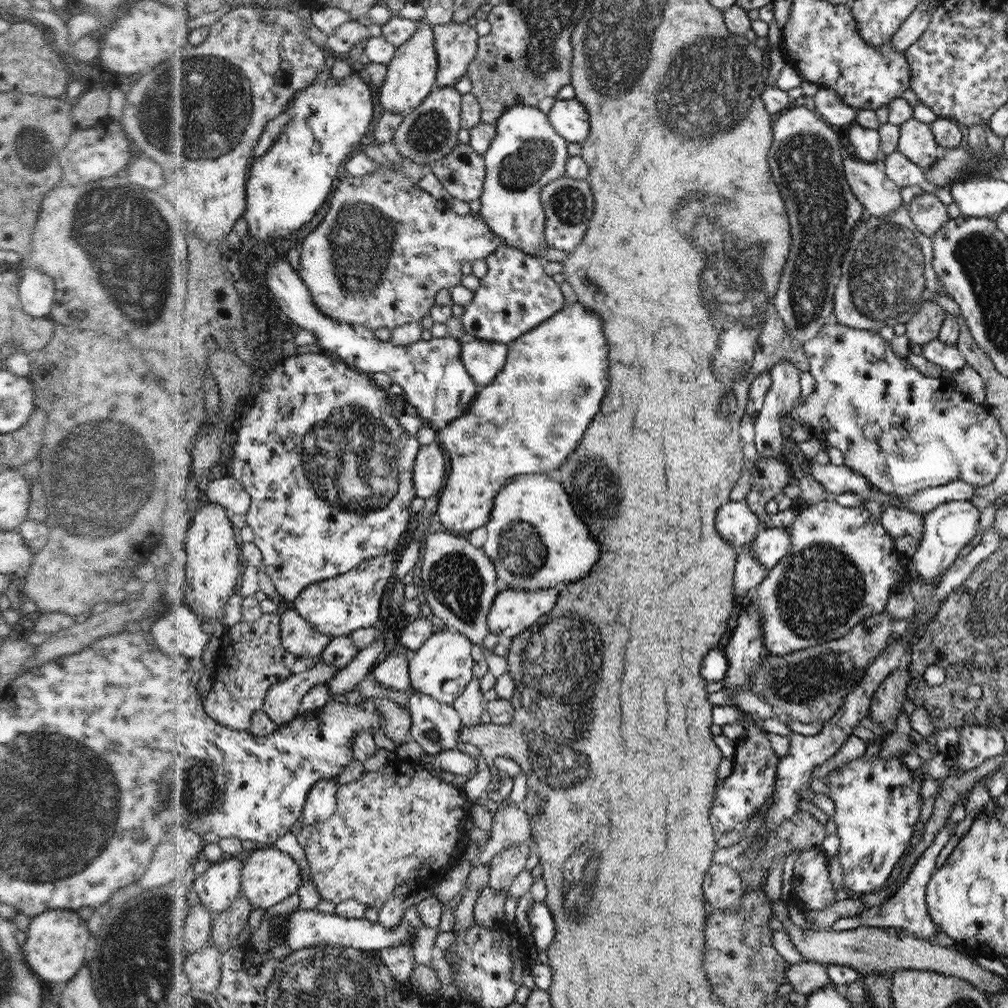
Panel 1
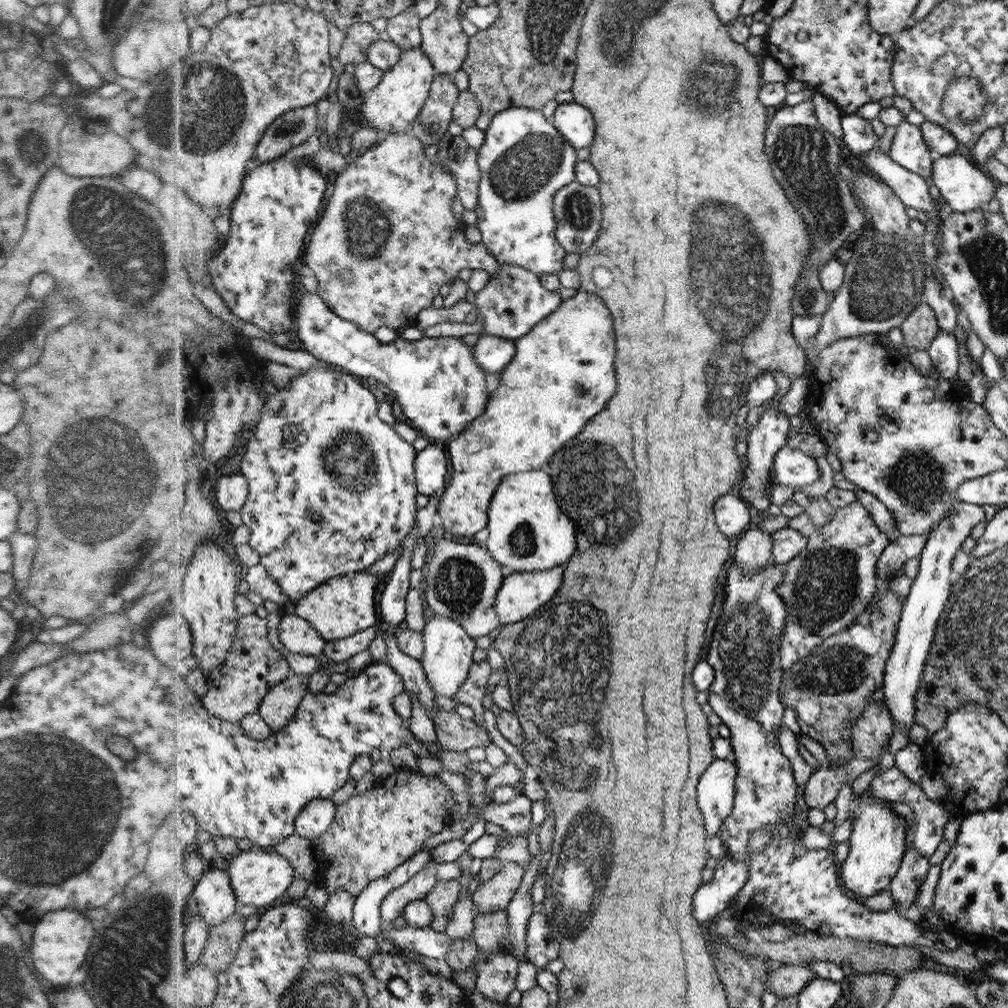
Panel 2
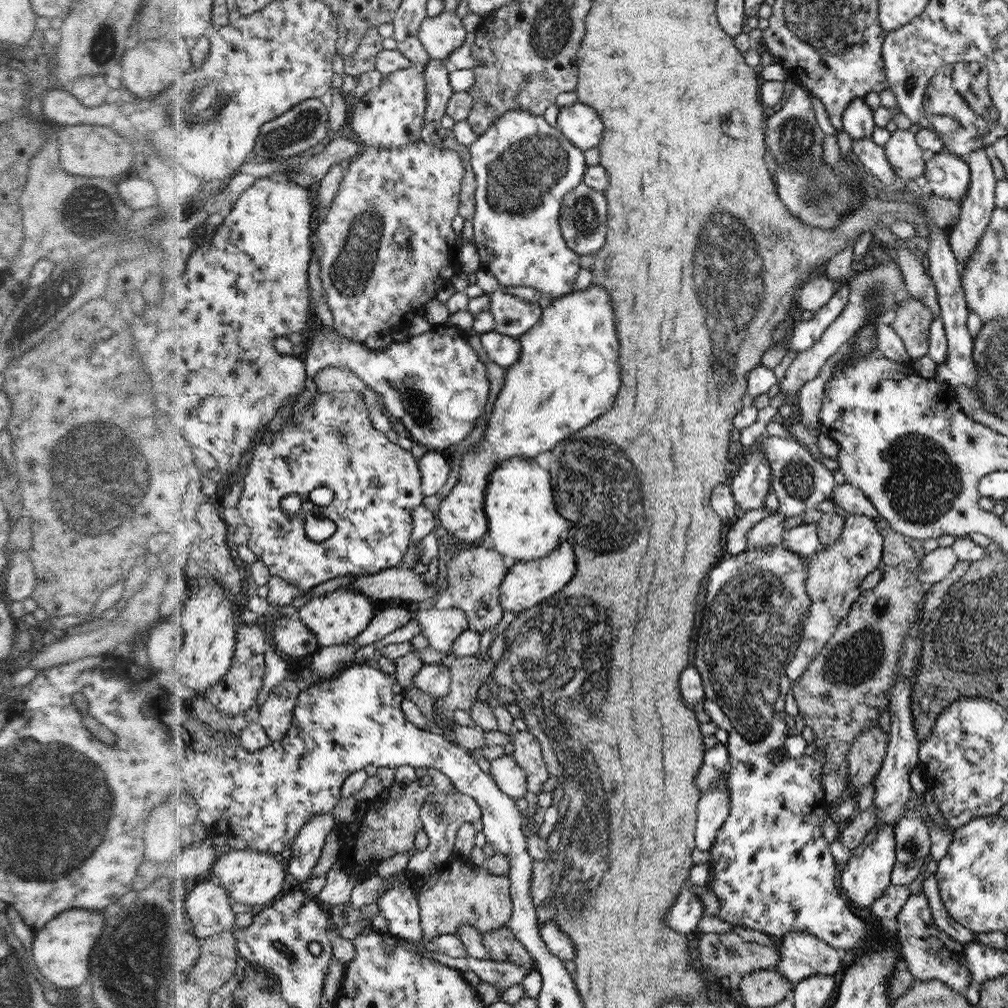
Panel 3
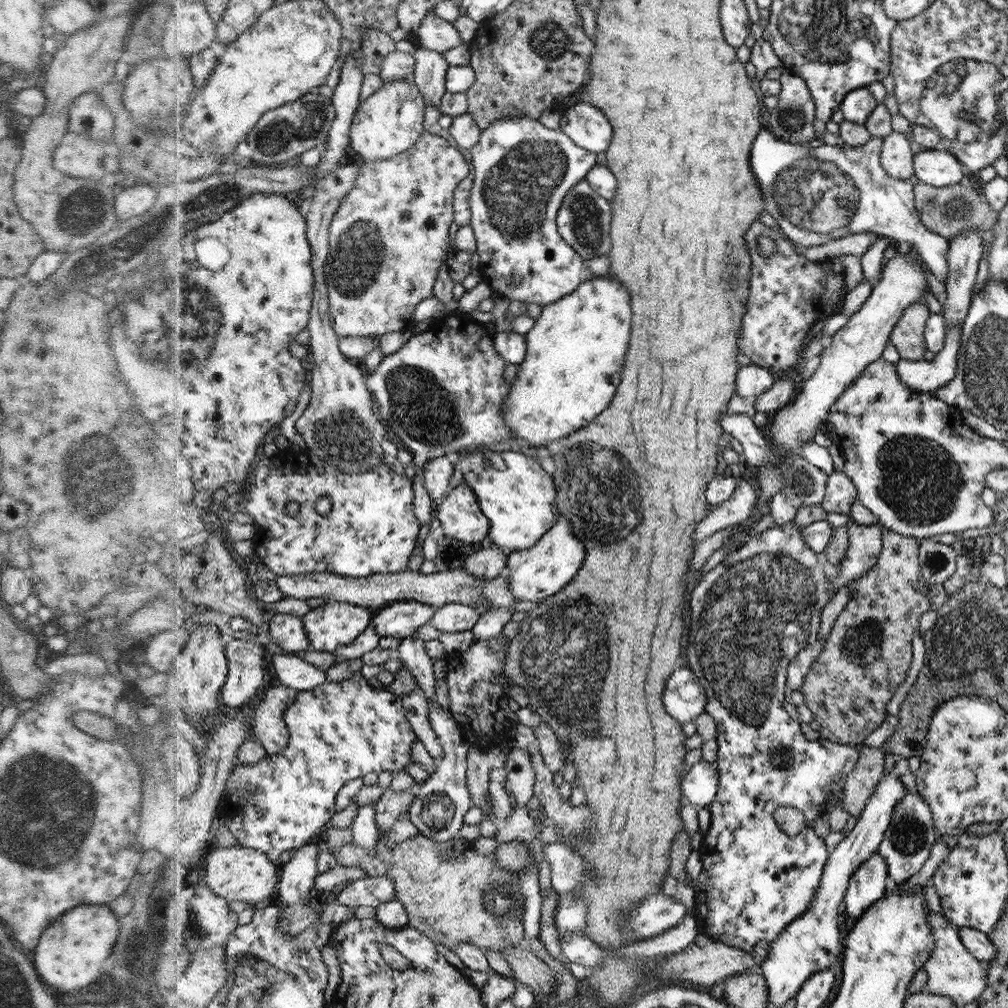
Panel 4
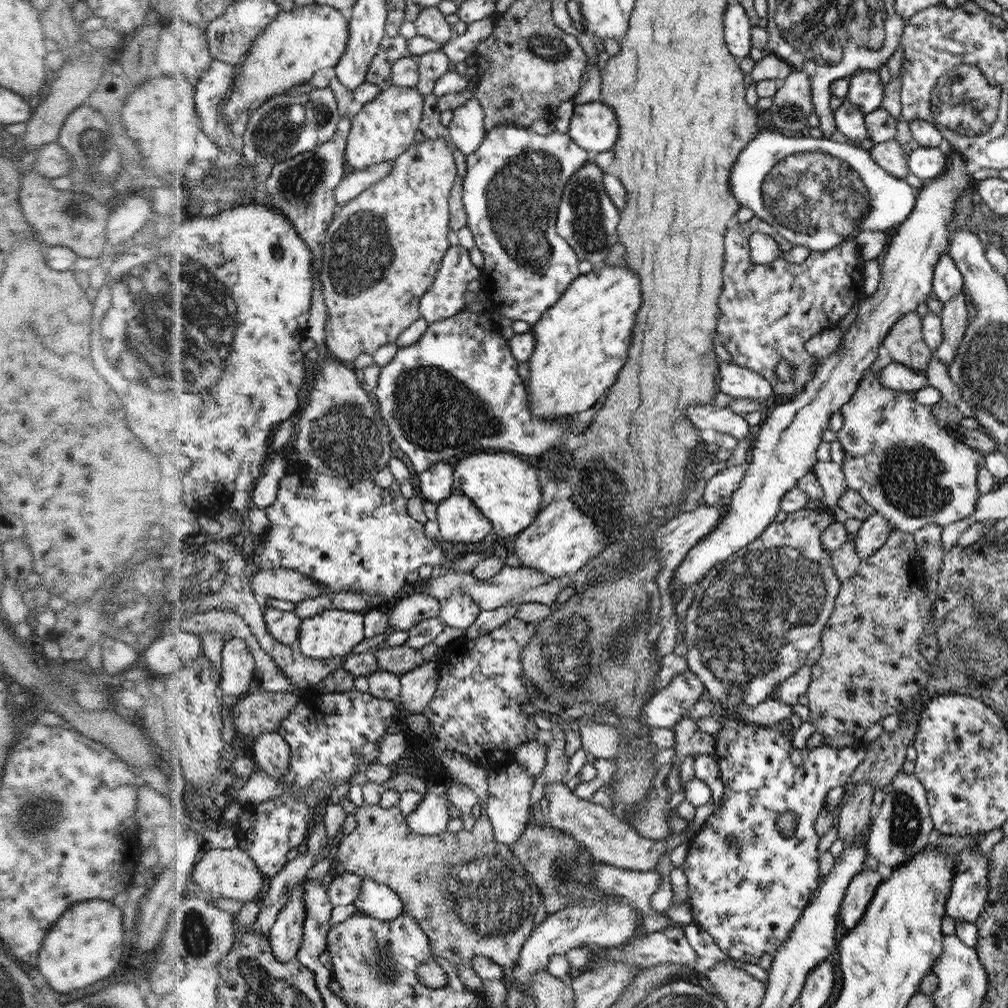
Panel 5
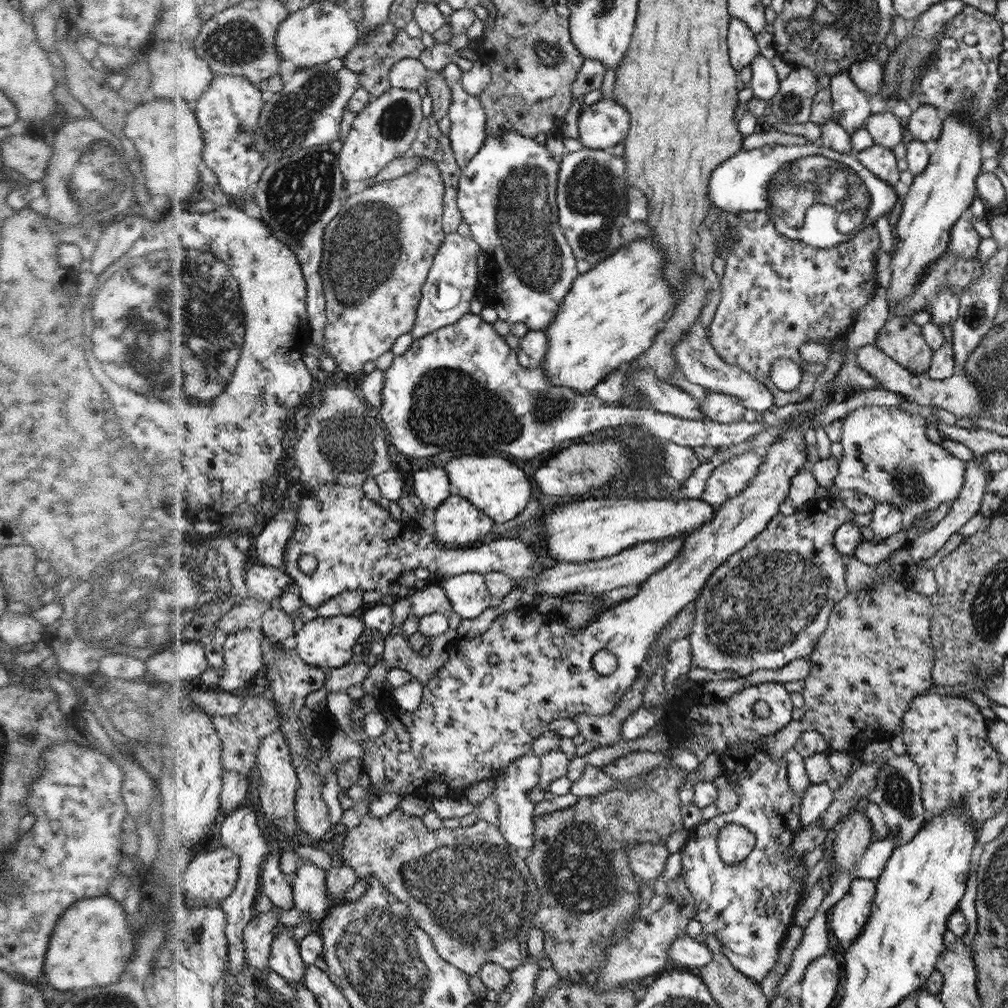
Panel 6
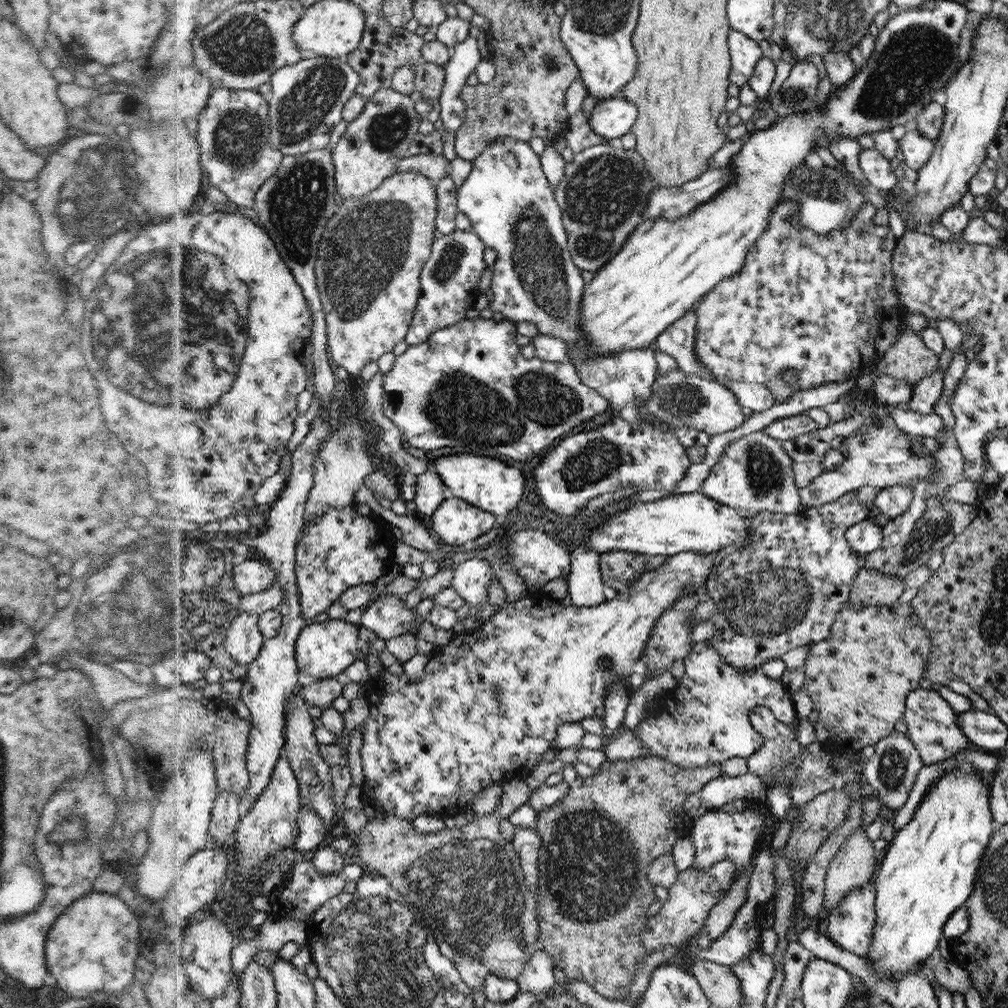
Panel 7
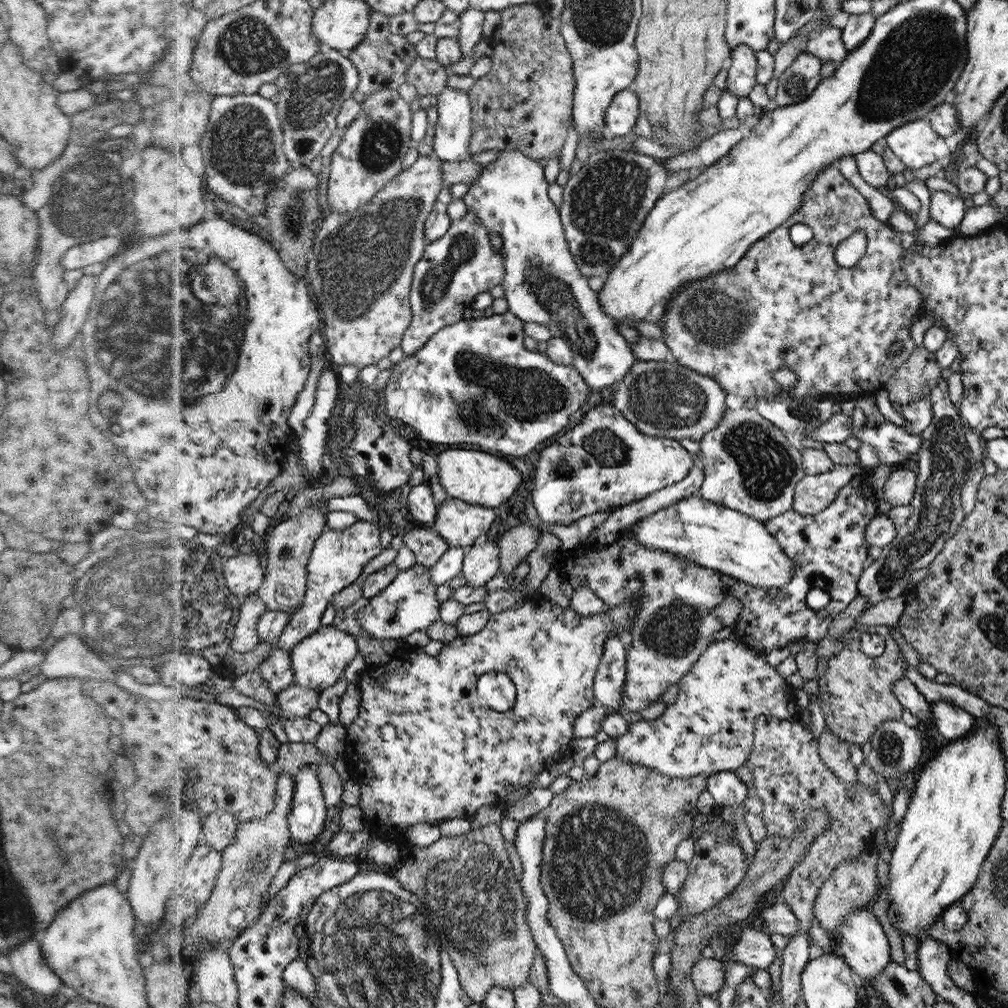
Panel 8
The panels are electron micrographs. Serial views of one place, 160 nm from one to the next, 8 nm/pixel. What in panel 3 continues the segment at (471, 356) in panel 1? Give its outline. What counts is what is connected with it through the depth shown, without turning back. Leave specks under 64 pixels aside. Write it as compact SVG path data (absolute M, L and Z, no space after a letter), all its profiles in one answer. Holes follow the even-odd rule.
M488 331L481 334L481 343L492 362L506 369L518 360L520 342L518 338L500 334L498 331Z

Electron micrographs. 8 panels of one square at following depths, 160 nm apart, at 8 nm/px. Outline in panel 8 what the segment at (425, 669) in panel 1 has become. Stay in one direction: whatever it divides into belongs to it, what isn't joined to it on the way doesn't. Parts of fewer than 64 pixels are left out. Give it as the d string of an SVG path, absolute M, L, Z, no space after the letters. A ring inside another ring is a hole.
M498 541L484 546L470 545L463 558L462 574L471 587L486 588L486 582L500 570L500 547Z

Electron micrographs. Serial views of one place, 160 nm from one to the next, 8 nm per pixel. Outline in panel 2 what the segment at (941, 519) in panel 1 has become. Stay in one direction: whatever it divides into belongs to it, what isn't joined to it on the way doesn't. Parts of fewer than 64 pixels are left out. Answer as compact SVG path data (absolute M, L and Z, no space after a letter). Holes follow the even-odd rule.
M957 501L940 525L936 525L928 533L927 543L921 552L919 571L913 579L909 593L903 603L902 618L899 620L895 634L895 646L887 660L886 675L883 678L882 692L887 709L891 712L895 726L905 728L910 732L915 720L915 696L922 686L926 658L930 655L932 643L935 640L935 628L940 616L947 607L951 596L950 564L954 554L961 549L961 544L971 536L971 531L984 518L982 505Z

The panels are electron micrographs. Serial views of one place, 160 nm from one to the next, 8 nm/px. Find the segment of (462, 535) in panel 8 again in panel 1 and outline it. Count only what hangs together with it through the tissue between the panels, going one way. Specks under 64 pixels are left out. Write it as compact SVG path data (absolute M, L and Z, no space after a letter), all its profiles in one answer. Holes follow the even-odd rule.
M582 303L565 304L564 308L553 314L548 320L541 322L536 328L529 330L519 336L516 340L513 340L508 345L507 359L503 369L496 375L496 378L492 381L488 387L479 388L474 398L474 401L468 405L467 412L462 417L458 417L452 423L449 423L442 431L437 432L436 438L441 440L441 444L448 452L450 460L450 469L448 473L447 487L441 492L438 501L437 512L434 520L438 520L442 524L442 529L447 532L469 532L472 533L480 527L486 526L491 522L491 512L494 510L494 502L498 492L502 490L504 484L510 482L512 476L518 476L518 474L544 474L544 472L550 472L550 470L556 470L566 458L568 454L578 446L578 442L582 439L582 436L586 434L586 428L588 424L594 420L598 410L600 410L600 404L602 404L602 398L608 390L608 342L606 342L606 336L604 336L604 330L602 330L602 320L598 314L590 312L588 307L585 307Z

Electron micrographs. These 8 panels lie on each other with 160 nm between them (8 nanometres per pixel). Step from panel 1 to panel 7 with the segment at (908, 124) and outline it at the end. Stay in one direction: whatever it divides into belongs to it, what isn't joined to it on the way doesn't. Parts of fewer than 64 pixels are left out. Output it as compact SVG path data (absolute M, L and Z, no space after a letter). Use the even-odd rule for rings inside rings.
M875 147L862 149L859 154L859 167L866 180L874 188L890 191L898 184L896 174L892 170L889 159L882 156Z

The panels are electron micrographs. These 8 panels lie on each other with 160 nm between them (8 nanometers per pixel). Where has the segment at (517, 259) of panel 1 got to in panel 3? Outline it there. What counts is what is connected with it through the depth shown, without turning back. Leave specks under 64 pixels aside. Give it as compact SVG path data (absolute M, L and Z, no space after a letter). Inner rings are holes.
M503 286L488 294L489 312L495 320L495 330L500 334L519 338L535 324L538 324L543 309L538 302L530 303L502 291Z

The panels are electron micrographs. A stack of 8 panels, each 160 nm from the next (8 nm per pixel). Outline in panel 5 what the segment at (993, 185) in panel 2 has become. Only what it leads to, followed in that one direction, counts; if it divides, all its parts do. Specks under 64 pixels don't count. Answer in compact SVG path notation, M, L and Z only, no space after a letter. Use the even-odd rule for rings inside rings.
M916 146L907 157L909 172L920 180L932 180L939 177L947 167L947 155L938 147L928 148Z

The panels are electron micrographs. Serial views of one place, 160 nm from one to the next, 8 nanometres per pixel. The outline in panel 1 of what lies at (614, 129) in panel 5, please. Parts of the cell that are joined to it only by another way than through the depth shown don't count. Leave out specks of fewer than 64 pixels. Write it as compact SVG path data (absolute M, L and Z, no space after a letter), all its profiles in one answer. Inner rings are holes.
M575 98L570 100L556 99L548 116L553 127L556 127L556 132L563 136L564 140L584 143L589 138L591 132L590 113L586 106Z

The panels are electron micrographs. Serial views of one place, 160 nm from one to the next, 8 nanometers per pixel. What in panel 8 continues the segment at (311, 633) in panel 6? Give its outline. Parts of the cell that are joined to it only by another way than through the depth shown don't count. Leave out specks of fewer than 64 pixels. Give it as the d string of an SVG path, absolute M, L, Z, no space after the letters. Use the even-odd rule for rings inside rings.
M333 625L323 626L312 636L303 640L292 652L294 671L296 672L296 685L326 690L336 686L342 676L346 674L348 666L356 660L356 656L362 653L359 640L347 630L338 630Z

